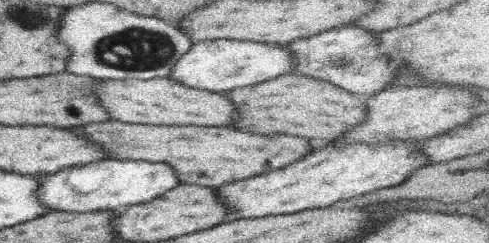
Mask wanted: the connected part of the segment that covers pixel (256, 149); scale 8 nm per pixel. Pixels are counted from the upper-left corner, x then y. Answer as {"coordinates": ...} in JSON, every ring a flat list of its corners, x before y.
{"coordinates":[[108,119,108,121,98,121,98,123,92,122,86,127,76,129,76,131,82,131,84,135,88,135,94,142,102,144,108,150,108,157,112,159,148,161,152,163,162,162,176,170,176,176,180,178,181,183,196,184,207,188,220,187,220,185,226,185,226,183,234,183,234,181,240,181,240,179,262,175,262,173,272,171,272,169,286,167,286,165,296,163,296,161,299,162,302,157,312,153,312,145,304,137,294,137,294,135,258,135,258,133,238,131,238,129,232,129,232,127,212,126,208,129,208,126,199,125,130,124,115,119]]}

